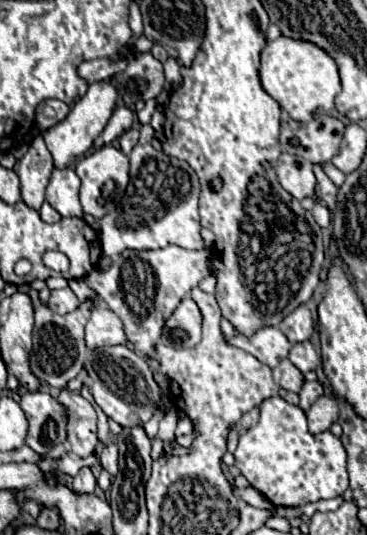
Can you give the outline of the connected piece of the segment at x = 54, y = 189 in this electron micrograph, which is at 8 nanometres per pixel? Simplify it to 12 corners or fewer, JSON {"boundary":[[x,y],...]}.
{"boundary":[[53,169],[45,201],[63,217],[81,217],[79,177]]}

